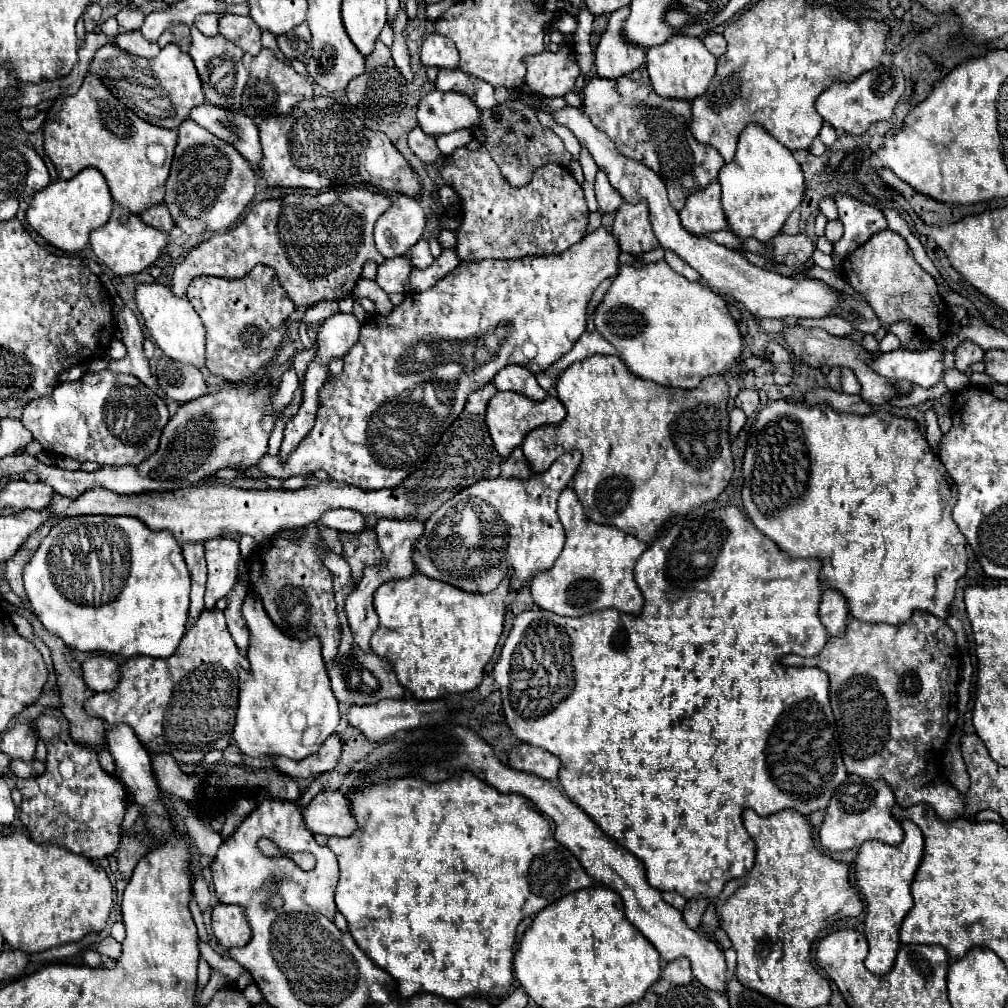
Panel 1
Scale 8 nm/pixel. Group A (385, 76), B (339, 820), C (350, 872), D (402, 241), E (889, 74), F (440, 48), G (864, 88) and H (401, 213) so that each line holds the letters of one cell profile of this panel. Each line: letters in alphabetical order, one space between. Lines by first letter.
A
B
C
D H
E G
F

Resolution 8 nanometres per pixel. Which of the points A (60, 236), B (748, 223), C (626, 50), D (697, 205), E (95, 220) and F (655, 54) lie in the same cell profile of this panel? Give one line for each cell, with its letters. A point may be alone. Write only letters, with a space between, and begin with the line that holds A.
A E
B
C
D
F

